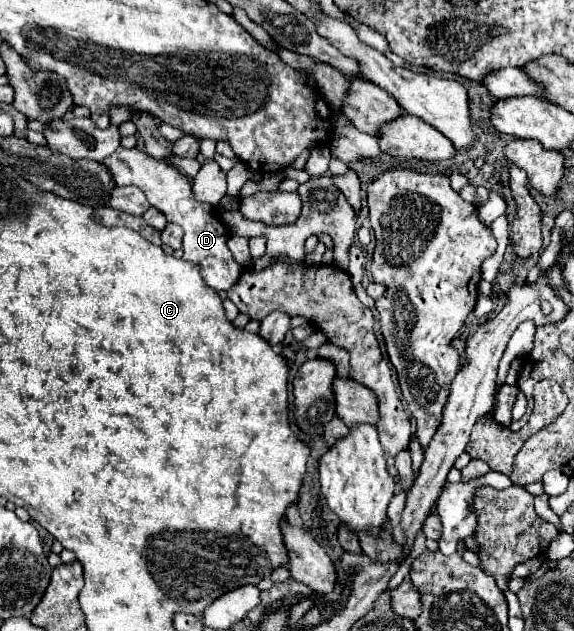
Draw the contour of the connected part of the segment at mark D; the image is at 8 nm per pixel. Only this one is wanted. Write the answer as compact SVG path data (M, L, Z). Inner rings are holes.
M119 148L111 158L103 162L111 174L117 186L137 186L147 194L147 200L151 206L161 210L171 224L179 224L185 230L183 238L183 258L189 262L195 262L203 268L205 282L215 290L229 290L235 286L243 274L243 268L235 262L231 250L227 248L227 226L219 220L217 210L211 204L197 202L193 198L191 182L173 166L169 166L163 160L155 160L147 156L145 152L137 148Z

